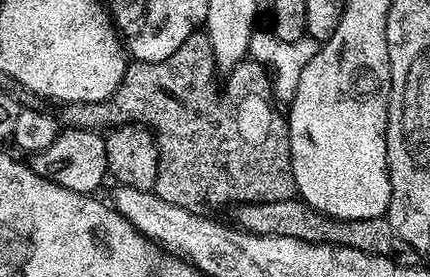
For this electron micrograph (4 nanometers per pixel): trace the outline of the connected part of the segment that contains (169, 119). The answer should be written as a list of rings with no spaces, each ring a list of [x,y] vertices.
[[[196,30],[186,41],[168,58],[160,62],[144,62],[143,60],[134,60],[127,63],[126,73],[120,82],[120,86],[107,100],[101,101],[94,112],[98,120],[103,120],[109,126],[121,126],[124,124],[140,124],[150,129],[158,141],[158,173],[152,185],[152,191],[155,195],[163,199],[164,202],[174,203],[176,206],[184,207],[190,212],[201,213],[205,204],[210,208],[226,208],[229,204],[241,206],[243,204],[268,204],[270,202],[280,202],[281,200],[293,200],[296,196],[296,187],[294,182],[294,170],[290,161],[290,133],[284,130],[284,116],[272,109],[266,108],[262,116],[258,116],[258,80],[268,76],[267,69],[258,62],[241,62],[229,69],[230,77],[226,80],[226,85],[218,89],[218,84],[214,81],[214,70],[216,63],[213,54],[213,46],[210,41],[210,34],[205,30]]]

